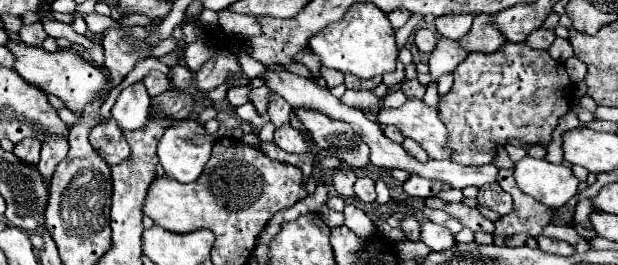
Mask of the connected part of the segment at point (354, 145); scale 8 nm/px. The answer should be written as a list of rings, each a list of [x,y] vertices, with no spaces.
[[[297,109],[295,113],[311,133],[313,141],[327,151],[327,155],[337,157],[341,163],[347,163],[353,169],[369,169],[369,147],[347,123],[333,121],[327,115],[311,109]]]

